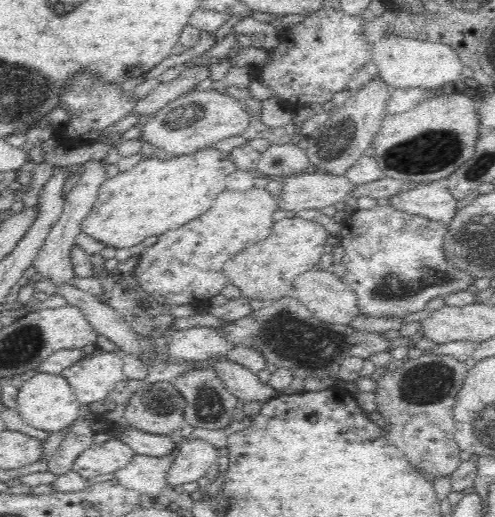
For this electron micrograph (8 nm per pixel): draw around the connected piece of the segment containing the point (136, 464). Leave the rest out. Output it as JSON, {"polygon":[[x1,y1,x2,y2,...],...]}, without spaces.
{"polygon":[[178,446,166,457,135,455,126,465,114,473,114,479,123,487,138,491,141,495,158,497,167,488,166,475,172,461,179,454]]}

